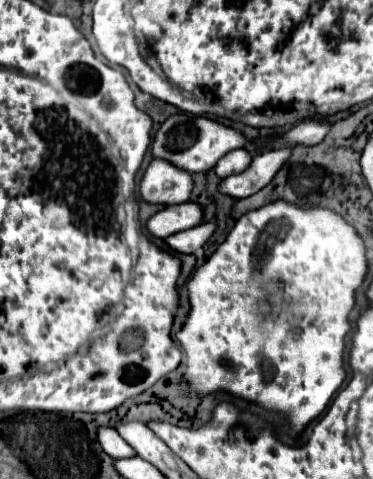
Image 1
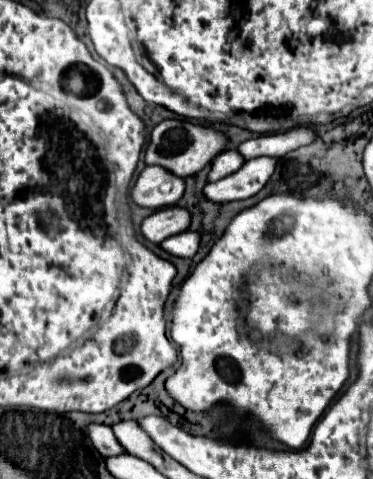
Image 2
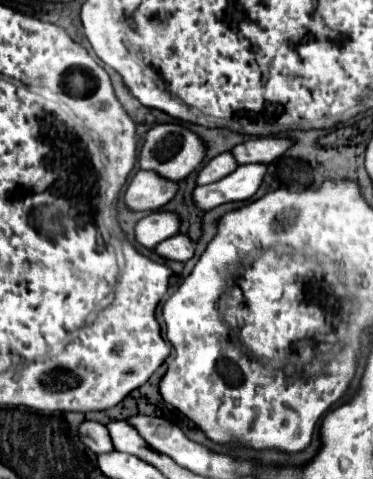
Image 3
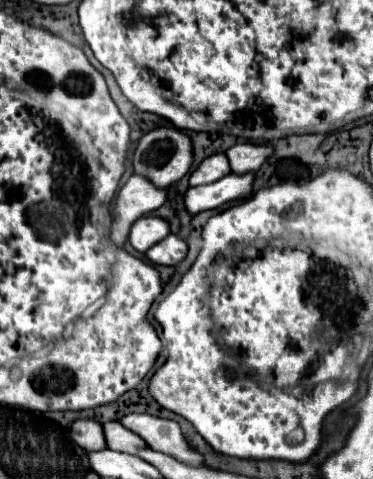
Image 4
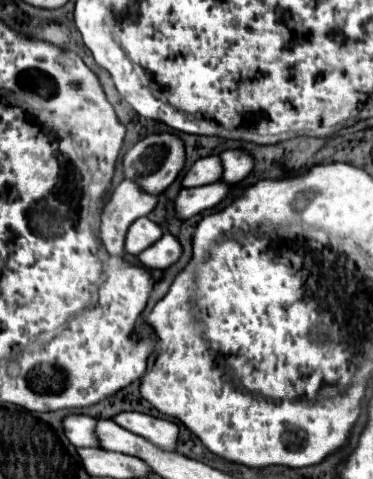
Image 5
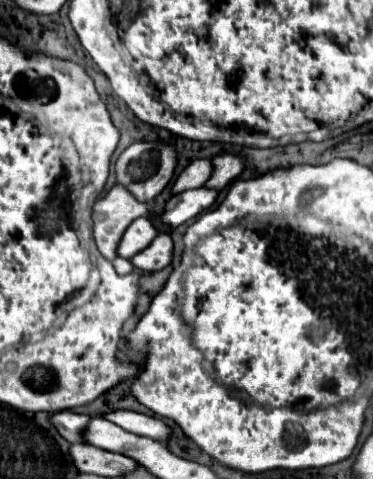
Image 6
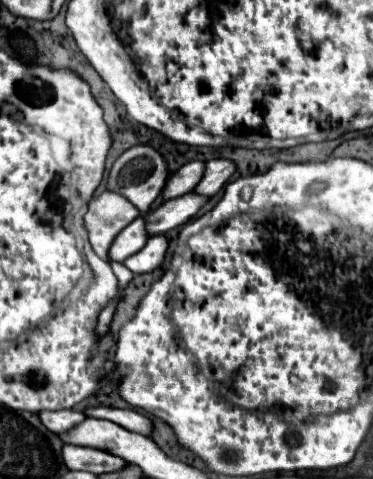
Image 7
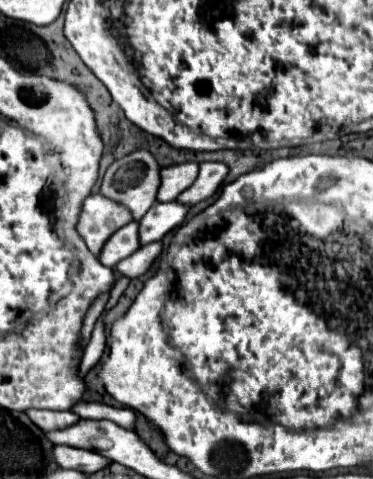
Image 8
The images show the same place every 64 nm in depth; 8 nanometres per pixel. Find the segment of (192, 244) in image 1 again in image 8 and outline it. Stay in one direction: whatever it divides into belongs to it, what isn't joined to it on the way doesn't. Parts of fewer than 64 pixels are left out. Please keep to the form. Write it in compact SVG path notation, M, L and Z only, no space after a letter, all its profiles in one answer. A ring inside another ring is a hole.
M152 242L152 244L146 244L146 246L138 248L138 250L136 250L132 256L128 256L126 260L118 262L118 264L112 268L112 272L114 272L114 284L118 282L120 276L126 276L126 278L130 278L130 280L142 276L142 274L152 266L152 262L154 262L156 256L160 254L160 250L162 250L162 244L160 244L160 242Z

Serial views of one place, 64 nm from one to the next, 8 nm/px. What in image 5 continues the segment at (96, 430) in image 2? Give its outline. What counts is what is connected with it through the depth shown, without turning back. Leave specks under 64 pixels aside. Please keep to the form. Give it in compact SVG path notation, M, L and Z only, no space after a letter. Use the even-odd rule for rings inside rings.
M68 414L64 416L62 424L64 424L64 434L76 448L98 446L98 440L94 434L94 428L96 428L94 418L84 416L84 414Z

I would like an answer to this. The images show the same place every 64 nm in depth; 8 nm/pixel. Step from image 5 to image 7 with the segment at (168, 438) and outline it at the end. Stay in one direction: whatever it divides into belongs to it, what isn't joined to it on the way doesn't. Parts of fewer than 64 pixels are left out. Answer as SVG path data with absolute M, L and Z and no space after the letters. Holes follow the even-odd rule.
M96 406L96 408L86 408L84 414L90 418L108 418L110 422L116 422L118 426L132 430L132 432L138 432L138 434L144 434L144 436L148 436L152 432L152 422L132 408L120 410L120 408Z

